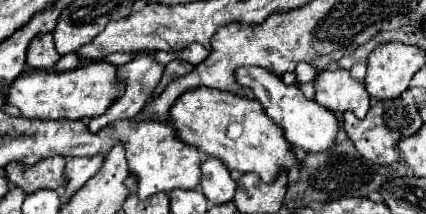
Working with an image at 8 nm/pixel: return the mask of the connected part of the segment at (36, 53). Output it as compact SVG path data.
M52 33L36 35L28 47L28 67L32 69L52 69L58 63L60 55L54 49L54 39Z

